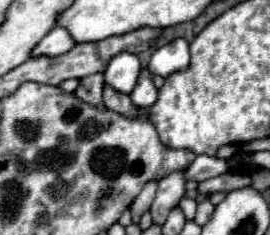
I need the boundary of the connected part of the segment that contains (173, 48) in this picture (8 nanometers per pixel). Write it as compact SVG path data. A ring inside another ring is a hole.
M177 38L153 52L149 62L149 72L167 78L169 74L185 70L187 66L189 66L189 42Z

